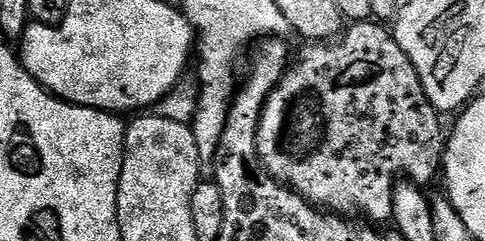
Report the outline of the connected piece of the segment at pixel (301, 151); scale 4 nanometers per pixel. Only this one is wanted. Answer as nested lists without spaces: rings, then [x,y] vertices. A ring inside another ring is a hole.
[[[376,20],[353,22],[335,40],[305,45],[305,50],[300,54],[300,62],[293,61],[289,65],[288,71],[282,76],[282,80],[270,92],[258,124],[260,163],[276,181],[283,182],[289,190],[300,194],[306,201],[325,212],[341,216],[359,216],[372,224],[388,224],[393,221],[394,196],[392,190],[395,189],[401,176],[421,188],[427,187],[427,182],[432,182],[435,178],[437,181],[442,170],[446,149],[446,126],[444,130],[443,124],[440,123],[441,111],[435,110],[430,104],[430,100],[422,88],[422,80],[418,76],[410,56],[406,56],[406,52],[402,52],[402,48],[396,43],[395,33],[389,27],[387,30],[384,26],[387,25]]]

